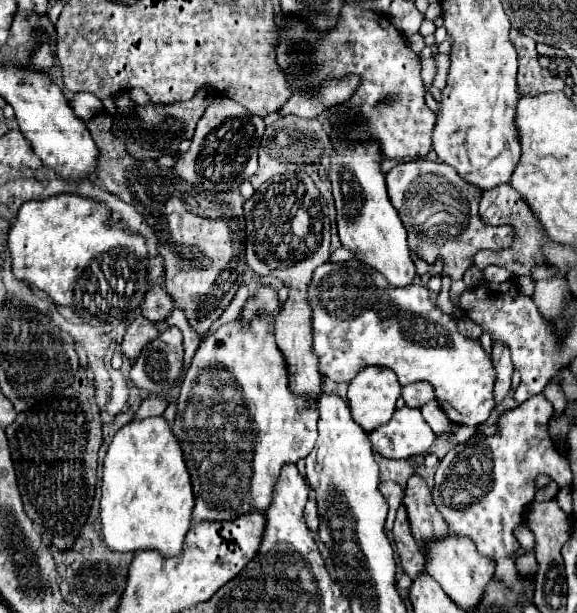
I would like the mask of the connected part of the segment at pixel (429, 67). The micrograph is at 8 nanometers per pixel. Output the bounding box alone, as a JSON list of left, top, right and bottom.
[421,46,435,86]

